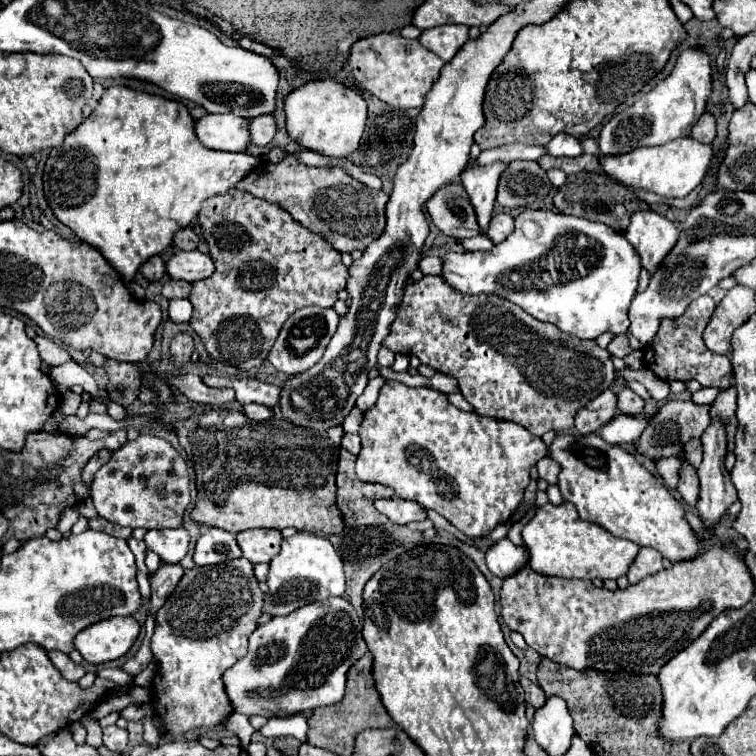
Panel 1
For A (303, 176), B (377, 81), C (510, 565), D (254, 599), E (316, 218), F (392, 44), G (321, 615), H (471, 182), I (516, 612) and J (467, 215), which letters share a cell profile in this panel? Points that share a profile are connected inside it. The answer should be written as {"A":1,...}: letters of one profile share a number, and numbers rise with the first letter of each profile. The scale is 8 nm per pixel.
{"A":1,"B":2,"C":3,"D":4,"E":1,"F":2,"G":5,"H":6,"I":7,"J":8}

